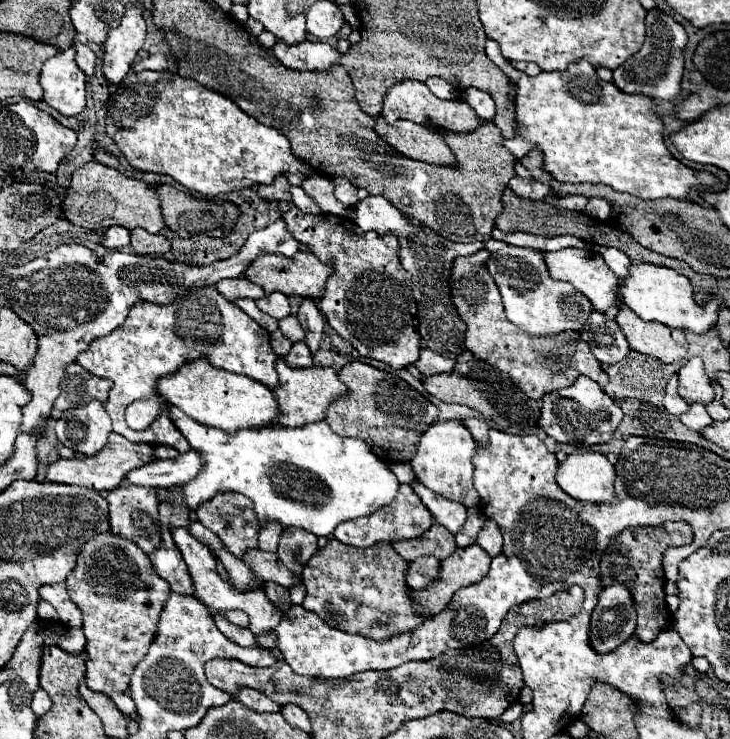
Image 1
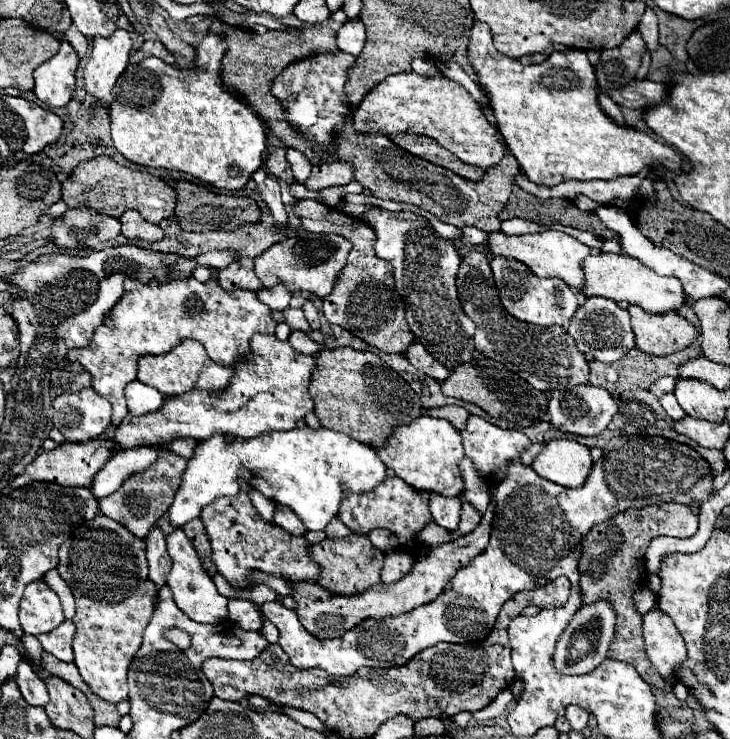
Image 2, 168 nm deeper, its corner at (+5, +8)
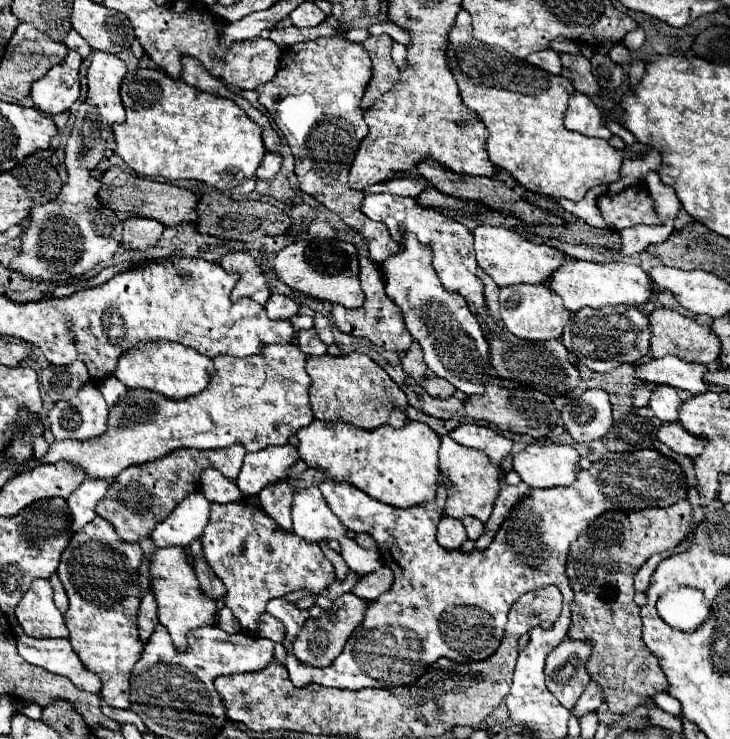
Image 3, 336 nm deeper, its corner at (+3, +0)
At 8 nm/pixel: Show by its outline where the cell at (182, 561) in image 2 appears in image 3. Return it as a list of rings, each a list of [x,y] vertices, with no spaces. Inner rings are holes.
[[[166,547],[166,549],[156,549],[150,557],[150,587],[154,591],[154,599],[158,605],[158,621],[168,629],[172,635],[172,641],[178,649],[184,649],[187,645],[186,633],[196,627],[206,627],[212,625],[214,613],[216,613],[216,603],[210,601],[194,575],[192,565],[186,559],[184,549],[180,547]]]

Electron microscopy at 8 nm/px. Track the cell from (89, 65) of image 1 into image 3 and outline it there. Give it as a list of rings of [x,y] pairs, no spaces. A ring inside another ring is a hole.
[[[70,29],[70,33],[66,35],[64,43],[66,43],[66,47],[68,47],[68,49],[78,51],[84,59],[86,59],[86,57],[88,57],[88,53],[90,53],[90,45],[88,45],[88,43],[80,37],[80,33],[78,33],[78,31],[74,31],[74,29]]]

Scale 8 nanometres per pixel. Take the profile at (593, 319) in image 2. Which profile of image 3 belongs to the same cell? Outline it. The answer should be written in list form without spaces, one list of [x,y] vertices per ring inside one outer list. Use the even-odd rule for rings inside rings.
[[[614,305],[602,309],[582,309],[572,315],[570,323],[562,333],[562,345],[576,357],[578,363],[584,363],[588,369],[606,373],[622,363],[638,363],[650,351],[650,321],[642,313],[642,307],[634,305]]]

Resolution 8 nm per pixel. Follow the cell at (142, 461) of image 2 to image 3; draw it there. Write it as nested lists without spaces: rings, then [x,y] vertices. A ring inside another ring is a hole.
[[[84,481],[82,487],[78,487],[68,499],[68,507],[70,507],[70,519],[72,519],[72,533],[82,531],[82,527],[86,523],[90,523],[96,517],[96,503],[106,495],[108,489],[108,481]]]

